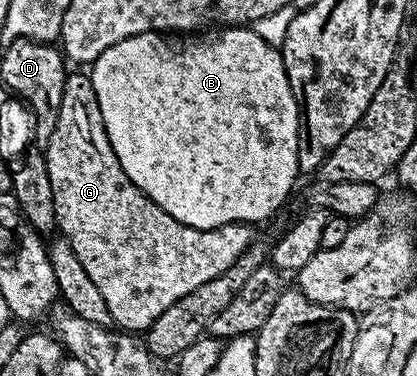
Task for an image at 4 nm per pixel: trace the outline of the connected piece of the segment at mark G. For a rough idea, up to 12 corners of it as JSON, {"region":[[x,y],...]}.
{"region":[[91,113],[43,148],[56,231],[141,334],[253,243],[143,194]]}

